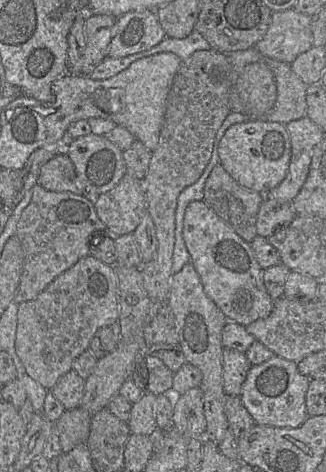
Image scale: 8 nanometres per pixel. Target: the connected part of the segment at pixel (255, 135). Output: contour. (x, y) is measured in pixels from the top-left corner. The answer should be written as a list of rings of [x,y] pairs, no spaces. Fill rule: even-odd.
[[[252,119],[230,126],[220,140],[219,160],[225,171],[242,187],[264,194],[286,176],[290,163],[290,139],[286,126]]]

